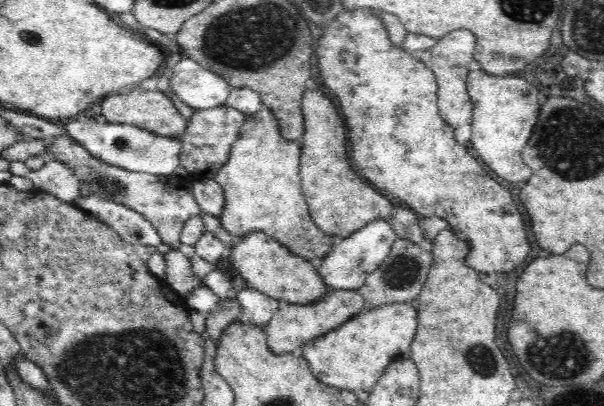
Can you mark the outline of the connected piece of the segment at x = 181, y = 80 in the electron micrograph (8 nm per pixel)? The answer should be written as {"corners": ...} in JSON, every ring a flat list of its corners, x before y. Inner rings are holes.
{"corners":[[182,57,173,67,170,75,171,88,175,91,181,102,192,109,213,109,215,105,226,104,227,97,232,88,219,75,212,73,197,61]]}

